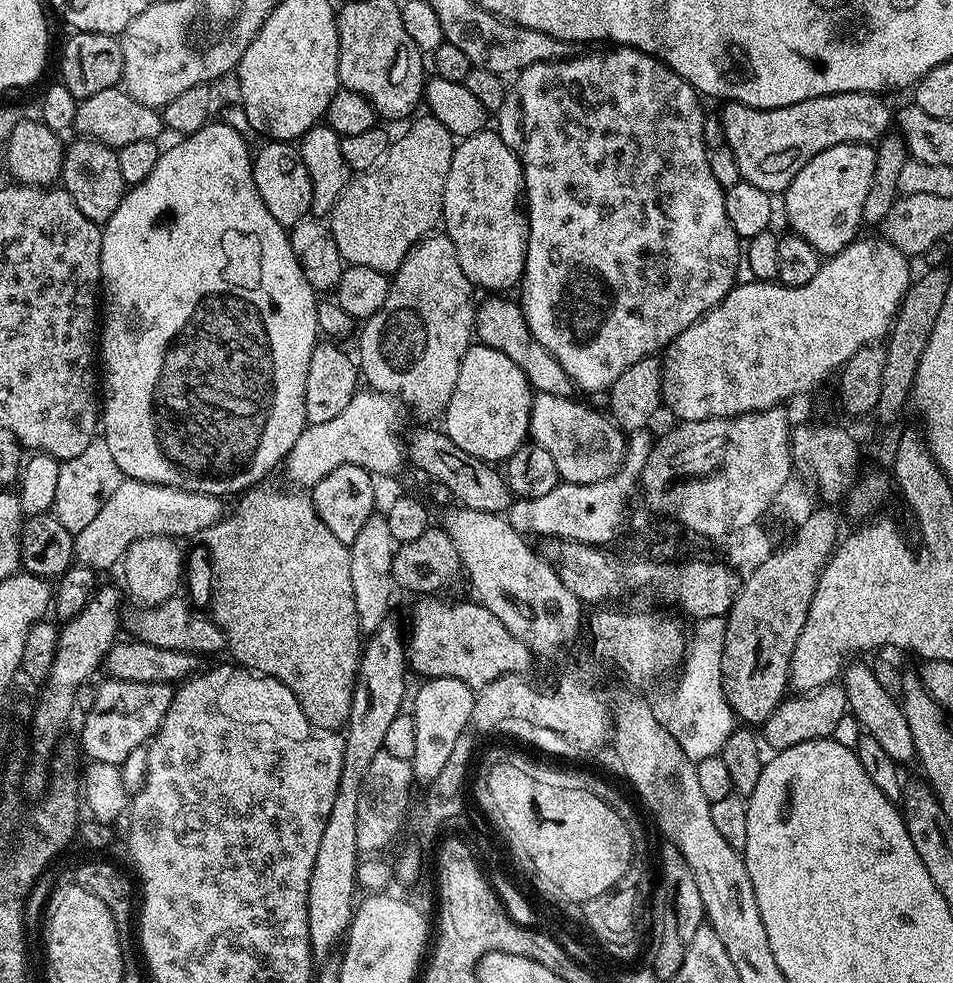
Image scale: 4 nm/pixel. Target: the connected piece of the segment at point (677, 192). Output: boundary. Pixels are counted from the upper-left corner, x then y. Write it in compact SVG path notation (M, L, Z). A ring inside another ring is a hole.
M612 46L607 49L609 52L592 52L589 56L579 56L573 54L562 60L551 60L550 62L542 62L535 64L529 68L523 68L515 77L516 85L511 85L506 102L502 102L498 119L498 131L502 142L506 142L506 146L510 146L510 150L520 160L520 166L524 169L524 196L526 197L526 215L528 217L528 249L526 250L526 258L524 259L524 274L518 285L518 303L524 317L526 318L526 326L530 326L530 334L534 334L534 338L538 338L538 342L542 342L542 346L546 346L546 350L550 350L550 354L554 354L554 358L558 358L558 363L562 366L562 370L566 370L566 374L572 379L573 385L577 389L585 388L588 392L600 392L611 389L612 384L618 378L618 374L622 374L622 370L626 370L630 366L634 366L634 362L638 362L647 356L656 356L661 350L668 347L674 342L674 338L678 338L678 334L682 334L682 330L686 330L690 326L694 326L694 322L701 320L704 315L718 306L718 302L722 302L722 298L726 298L726 294L737 283L736 267L739 258L739 242L740 237L737 236L734 226L730 226L730 218L726 218L726 202L724 201L724 188L718 186L718 182L714 179L714 174L710 174L710 162L708 161L709 145L704 145L704 108L702 97L694 86L690 86L690 82L686 82L672 68L665 66L663 62L657 60L655 56L639 52L636 48L626 48L623 46Z

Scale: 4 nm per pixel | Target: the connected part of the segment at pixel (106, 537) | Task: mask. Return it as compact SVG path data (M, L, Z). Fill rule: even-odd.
M125 478L118 490L106 498L106 506L102 506L96 517L75 533L74 550L79 563L87 564L97 574L104 574L107 568L115 564L117 567L123 561L125 552L135 540L147 536L199 537L207 528L224 519L224 504L225 501L218 496Z

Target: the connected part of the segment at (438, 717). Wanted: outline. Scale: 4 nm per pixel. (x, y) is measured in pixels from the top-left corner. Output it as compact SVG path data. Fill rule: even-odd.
M433 676L421 684L424 685L417 690L416 697L410 700L410 715L414 726L414 754L411 763L413 777L428 786L434 778L438 778L442 766L446 766L454 746L458 746L458 738L469 731L476 692L466 686L466 682L445 676Z

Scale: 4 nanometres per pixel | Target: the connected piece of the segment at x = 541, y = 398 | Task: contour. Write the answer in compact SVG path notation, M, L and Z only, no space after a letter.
M535 393L532 397L528 431L558 465L561 481L566 483L601 482L620 469L624 461L626 436L607 415L579 404L572 396Z

